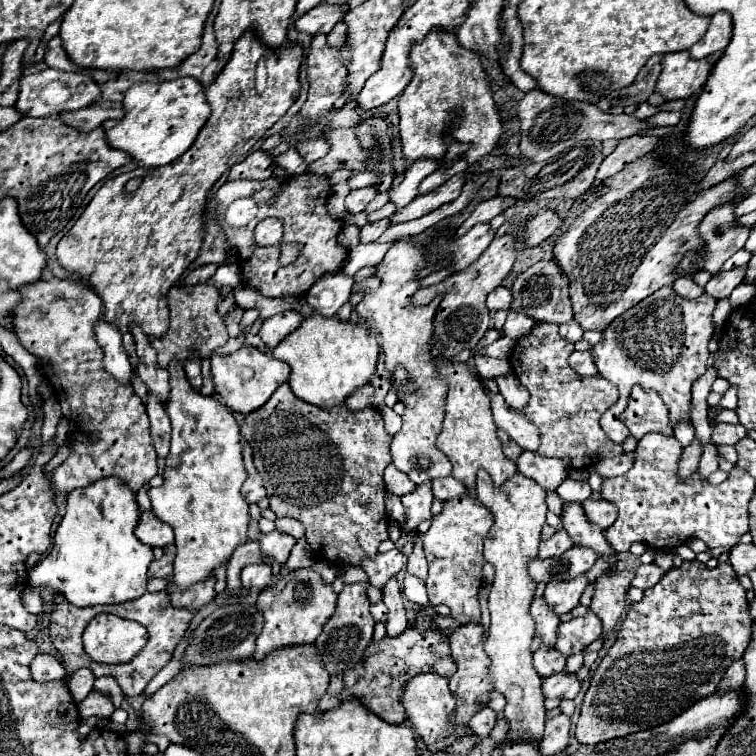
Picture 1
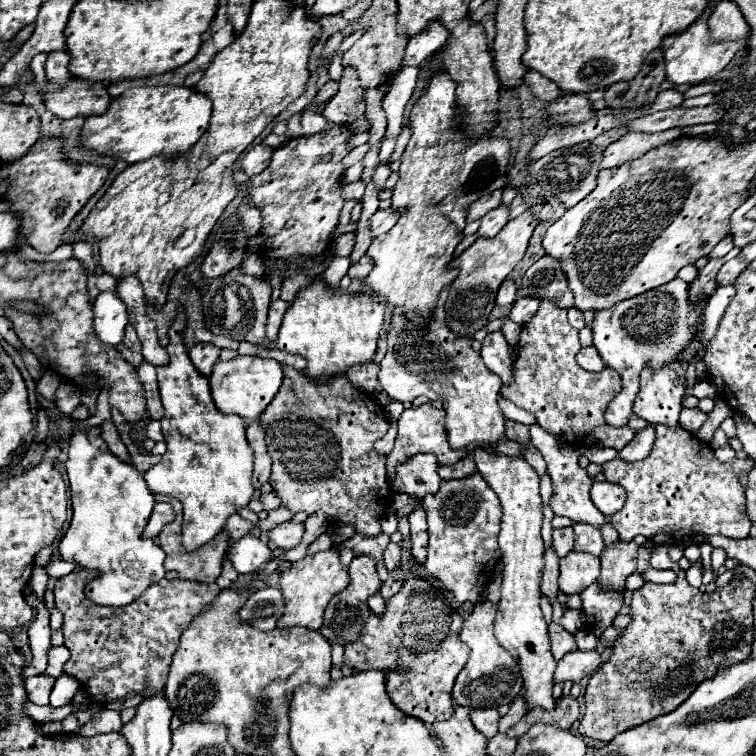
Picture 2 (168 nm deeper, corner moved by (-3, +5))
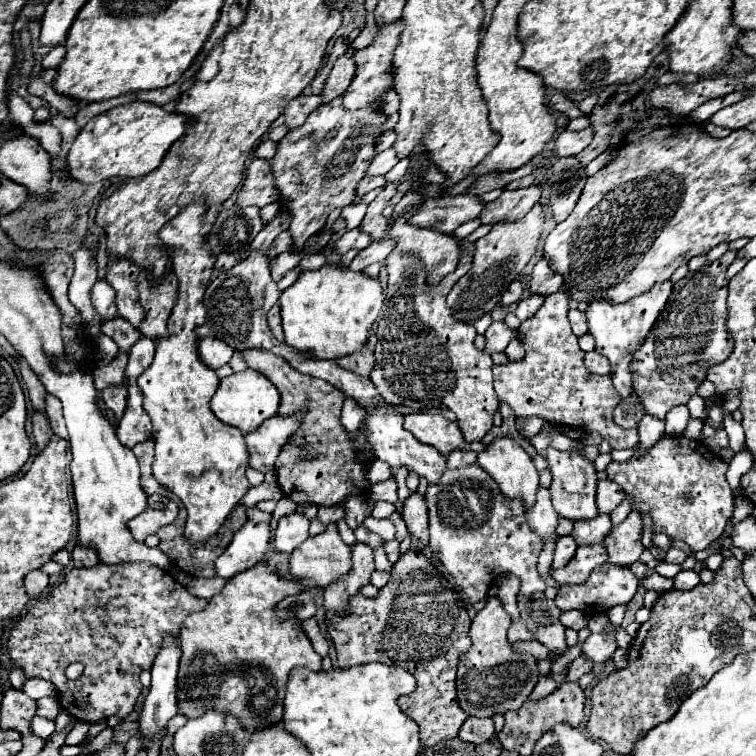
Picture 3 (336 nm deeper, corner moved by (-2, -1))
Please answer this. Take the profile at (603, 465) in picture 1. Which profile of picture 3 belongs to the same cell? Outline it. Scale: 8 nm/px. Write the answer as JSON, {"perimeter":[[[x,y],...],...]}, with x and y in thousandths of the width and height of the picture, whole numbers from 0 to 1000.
{"perimeter":[[[853,548],[845,558],[845,587],[851,590],[851,595],[845,601],[851,601],[853,595],[858,595],[872,579],[874,574],[880,571],[880,556],[872,556],[872,553],[858,553],[858,548]]]}

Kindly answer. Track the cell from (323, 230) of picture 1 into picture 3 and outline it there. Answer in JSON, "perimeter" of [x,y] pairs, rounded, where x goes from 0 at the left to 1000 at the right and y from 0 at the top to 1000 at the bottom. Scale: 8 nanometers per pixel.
{"perimeter":[[[530,26],[499,34],[493,56],[480,66],[467,66],[472,116],[464,116],[440,135],[414,146],[403,159],[403,167],[385,172],[366,193],[366,204],[358,212],[361,233],[372,254],[374,278],[385,286],[382,307],[388,312],[388,325],[396,331],[430,299],[433,286],[443,275],[467,267],[470,249],[496,206],[496,188],[499,180],[507,177],[507,164],[512,159],[499,143],[504,143],[509,122],[520,116],[517,77],[530,40]]]}

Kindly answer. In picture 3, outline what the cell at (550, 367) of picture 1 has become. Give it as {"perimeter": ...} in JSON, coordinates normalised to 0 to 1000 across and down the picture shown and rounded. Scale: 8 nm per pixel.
{"perimeter":[[[737,386],[737,389],[726,389],[721,392],[718,405],[705,415],[705,421],[697,421],[689,426],[687,437],[684,437],[684,447],[689,450],[689,455],[694,458],[694,474],[681,479],[681,481],[665,481],[665,484],[652,484],[652,508],[655,508],[655,519],[660,524],[663,532],[671,532],[676,537],[676,542],[681,545],[684,553],[697,553],[697,550],[716,550],[721,553],[721,558],[726,561],[750,561],[766,569],[782,569],[782,571],[792,571],[798,577],[798,582],[803,582],[808,587],[808,593],[821,595],[821,593],[835,593],[845,585],[845,574],[843,567],[821,569],[813,558],[811,558],[811,540],[816,537],[816,532],[821,529],[821,524],[816,521],[808,497],[787,497],[782,495],[774,481],[771,481],[771,471],[774,466],[766,460],[763,444],[755,439],[753,423],[750,423],[750,410],[753,410],[753,392],[747,386]]]}

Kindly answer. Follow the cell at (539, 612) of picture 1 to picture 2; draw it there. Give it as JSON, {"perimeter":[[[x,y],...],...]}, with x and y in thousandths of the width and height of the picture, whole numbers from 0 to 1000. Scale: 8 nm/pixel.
{"perimeter":[[[730,725],[722,728],[722,746],[717,754],[717,786],[733,796],[738,794],[738,735]]]}

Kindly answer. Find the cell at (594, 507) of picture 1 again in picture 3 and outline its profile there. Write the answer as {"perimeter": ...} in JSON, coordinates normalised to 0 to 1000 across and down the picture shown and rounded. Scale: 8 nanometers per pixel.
{"perimeter":[[[792,635],[790,643],[790,672],[792,677],[811,677],[827,659],[827,648],[808,635]]]}

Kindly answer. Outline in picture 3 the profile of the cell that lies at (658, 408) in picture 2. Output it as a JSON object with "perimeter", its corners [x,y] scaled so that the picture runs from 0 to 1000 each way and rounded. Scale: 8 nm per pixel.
{"perimeter":[[[964,331],[954,341],[935,344],[925,357],[911,357],[906,368],[896,370],[874,421],[869,421],[869,431],[864,431],[851,458],[837,468],[837,516],[856,548],[880,553],[888,540],[909,534],[933,503],[933,489],[956,479],[967,468],[970,447],[964,447],[959,405],[964,370],[959,360],[974,337],[975,333]]]}

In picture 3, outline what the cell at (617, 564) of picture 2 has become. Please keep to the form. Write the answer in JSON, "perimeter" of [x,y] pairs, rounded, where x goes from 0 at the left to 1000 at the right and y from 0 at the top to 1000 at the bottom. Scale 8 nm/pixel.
{"perimeter":[[[835,675],[819,696],[811,696],[800,712],[806,743],[824,749],[837,746],[853,728],[848,720],[848,701],[848,680],[843,675]]]}

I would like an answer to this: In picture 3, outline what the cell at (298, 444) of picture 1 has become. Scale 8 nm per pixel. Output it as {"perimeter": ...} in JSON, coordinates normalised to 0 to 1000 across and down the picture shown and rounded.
{"perimeter":[[[316,463],[316,466],[329,487],[337,487],[345,495],[351,495],[369,516],[372,521],[369,550],[388,548],[396,540],[406,540],[398,566],[385,579],[385,587],[374,593],[364,614],[366,638],[374,653],[393,667],[411,664],[419,669],[446,669],[454,667],[459,656],[480,653],[480,648],[488,648],[488,640],[483,638],[485,614],[480,606],[491,606],[493,598],[483,585],[483,574],[478,574],[478,569],[472,569],[470,582],[464,582],[464,577],[454,566],[448,550],[456,529],[454,519],[430,503],[419,503],[414,497],[388,489],[382,479],[364,471],[361,466],[351,463]]]}

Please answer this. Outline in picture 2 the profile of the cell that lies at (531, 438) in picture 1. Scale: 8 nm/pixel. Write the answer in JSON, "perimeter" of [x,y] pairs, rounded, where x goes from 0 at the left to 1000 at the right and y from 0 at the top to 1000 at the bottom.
{"perimeter":[[[701,561],[698,566],[701,566],[701,585],[714,595],[714,601],[720,603],[720,608],[725,614],[725,627],[728,627],[730,643],[733,643],[733,653],[730,653],[730,661],[728,661],[728,672],[733,675],[733,680],[735,683],[749,683],[757,690],[772,690],[772,693],[780,693],[786,698],[796,698],[804,688],[802,688],[802,683],[780,661],[783,632],[775,627],[775,622],[770,622],[765,616],[767,595],[759,593],[759,590],[754,590],[754,587],[738,585],[714,561]]]}

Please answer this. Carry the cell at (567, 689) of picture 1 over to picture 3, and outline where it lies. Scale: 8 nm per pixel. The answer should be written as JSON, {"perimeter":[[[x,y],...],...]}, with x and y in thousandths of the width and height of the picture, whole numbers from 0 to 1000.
{"perimeter":[[[790,836],[782,839],[774,849],[771,849],[771,865],[784,873],[787,878],[800,876],[803,870],[808,870],[808,865],[816,860],[816,847],[813,847],[813,836]]]}

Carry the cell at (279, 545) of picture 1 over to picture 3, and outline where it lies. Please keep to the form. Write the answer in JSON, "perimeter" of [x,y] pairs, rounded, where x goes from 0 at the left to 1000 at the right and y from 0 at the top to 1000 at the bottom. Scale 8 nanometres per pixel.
{"perimeter":[[[388,677],[369,688],[361,720],[369,730],[385,733],[398,717],[403,717],[403,712],[409,712],[409,685],[396,677]]]}

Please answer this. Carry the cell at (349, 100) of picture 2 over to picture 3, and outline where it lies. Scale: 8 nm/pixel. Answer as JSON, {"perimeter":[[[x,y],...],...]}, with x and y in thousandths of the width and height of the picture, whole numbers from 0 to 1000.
{"perimeter":[[[462,61],[459,69],[446,77],[438,98],[430,106],[429,119],[425,124],[426,138],[433,138],[456,123],[467,106],[467,101],[470,101],[470,82],[467,82],[467,63]]]}

